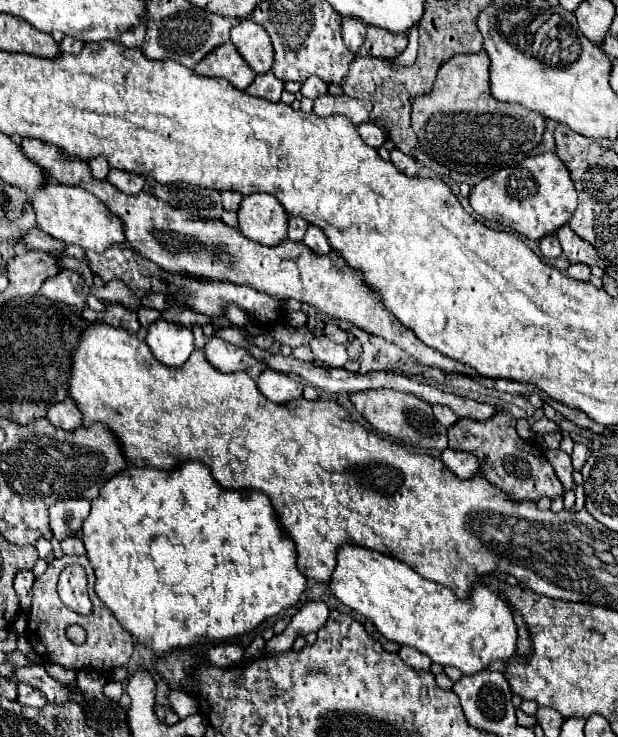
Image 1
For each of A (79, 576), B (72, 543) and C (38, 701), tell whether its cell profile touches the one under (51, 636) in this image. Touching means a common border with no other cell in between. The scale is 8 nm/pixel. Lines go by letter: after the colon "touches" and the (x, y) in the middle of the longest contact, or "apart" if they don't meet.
A: touches (86, 588)
B: touches (74, 555)
C: apart

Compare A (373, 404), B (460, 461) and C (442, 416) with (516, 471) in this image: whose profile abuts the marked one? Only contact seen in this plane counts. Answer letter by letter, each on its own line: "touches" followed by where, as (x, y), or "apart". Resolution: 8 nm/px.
A: touches (447, 437)
B: touches (464, 451)
C: touches (453, 424)

